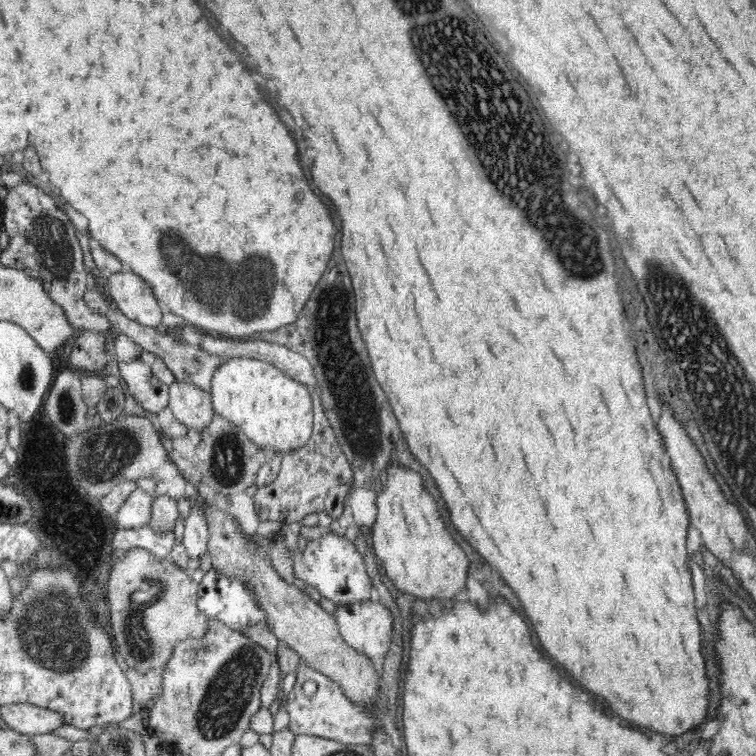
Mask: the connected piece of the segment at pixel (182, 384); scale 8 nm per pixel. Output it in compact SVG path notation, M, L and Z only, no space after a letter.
M174 381L169 385L169 407L174 418L186 427L204 430L212 421L211 393L188 381Z

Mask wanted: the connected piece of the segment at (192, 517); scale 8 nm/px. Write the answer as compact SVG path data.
M192 505L185 520L185 530L181 544L184 544L188 558L200 559L208 551L208 521L204 515L204 505Z

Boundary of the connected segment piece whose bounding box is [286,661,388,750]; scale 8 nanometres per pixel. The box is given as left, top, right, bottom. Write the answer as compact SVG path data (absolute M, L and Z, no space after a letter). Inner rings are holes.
M302 661L296 670L297 679L292 691L286 696L287 710L290 715L289 730L296 735L310 735L328 740L338 741L344 744L357 744L360 746L369 746L374 749L372 738L376 730L384 729L384 714L388 711L387 705L382 705L383 684L379 687L381 696L374 705L370 707L360 707L350 701L342 693L340 685L324 674L310 668ZM306 682L316 683L316 692L308 696L304 692L303 685Z

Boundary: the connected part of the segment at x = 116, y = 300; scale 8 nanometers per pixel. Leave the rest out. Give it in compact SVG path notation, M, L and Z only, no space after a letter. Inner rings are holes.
M127 269L108 278L106 293L113 304L128 319L140 325L156 328L165 312L152 288L138 275Z

